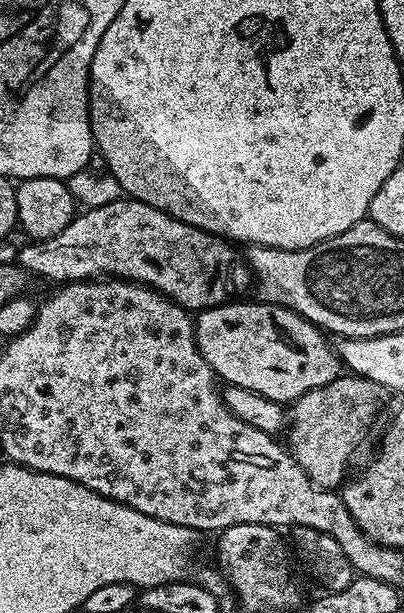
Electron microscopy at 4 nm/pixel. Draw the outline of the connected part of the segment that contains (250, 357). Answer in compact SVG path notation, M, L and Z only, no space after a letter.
M233 299L213 309L199 310L194 317L196 350L210 363L221 382L246 387L246 391L254 391L271 401L291 403L306 395L306 391L326 387L326 383L341 376L342 362L337 350L328 346L329 338L312 322L281 305L266 305L259 299L244 300L248 299Z

